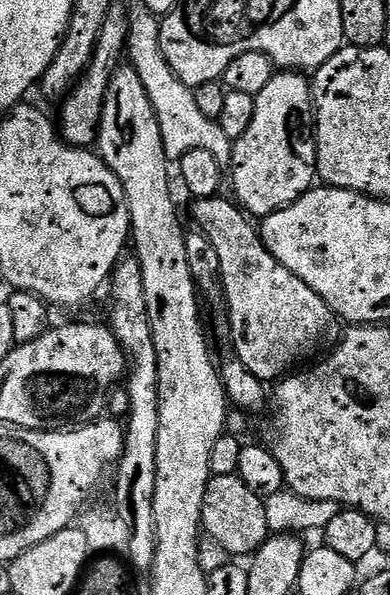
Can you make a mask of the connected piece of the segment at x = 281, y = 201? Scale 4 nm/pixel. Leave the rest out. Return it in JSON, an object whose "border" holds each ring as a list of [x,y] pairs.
{"border":[[[279,70],[272,81],[268,81],[268,85],[264,85],[264,89],[260,89],[260,93],[254,96],[252,125],[248,125],[248,133],[244,133],[244,137],[233,140],[230,148],[228,183],[234,186],[233,198],[250,217],[271,215],[311,190],[316,183],[317,169],[318,145],[311,80],[296,71]]]}

